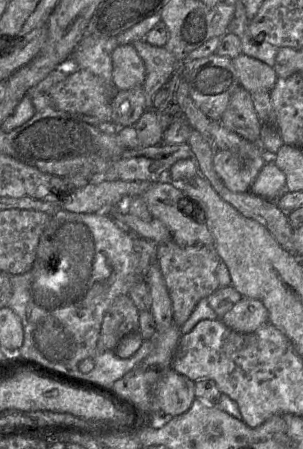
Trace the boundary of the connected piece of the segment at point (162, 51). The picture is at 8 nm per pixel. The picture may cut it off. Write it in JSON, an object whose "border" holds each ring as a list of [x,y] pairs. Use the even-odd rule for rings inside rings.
{"border":[[[144,40],[131,44],[144,62],[146,68],[143,89],[146,99],[146,110],[152,108],[153,97],[160,88],[167,85],[171,76],[178,69],[179,60],[165,47],[154,47]]]}

